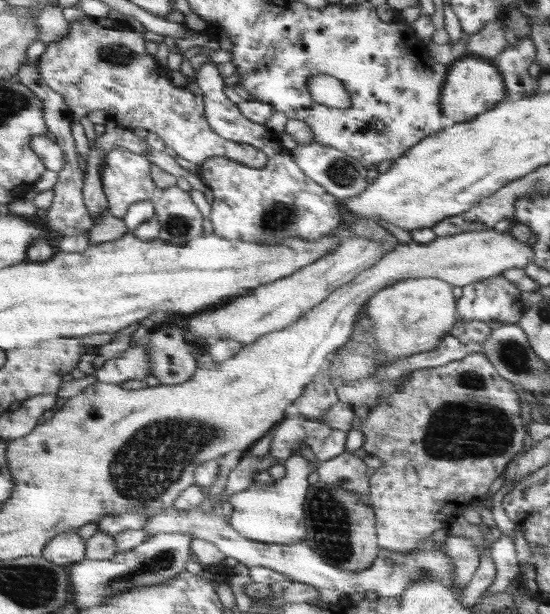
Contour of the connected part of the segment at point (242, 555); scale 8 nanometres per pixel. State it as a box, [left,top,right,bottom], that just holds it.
[142,508,454,598]

